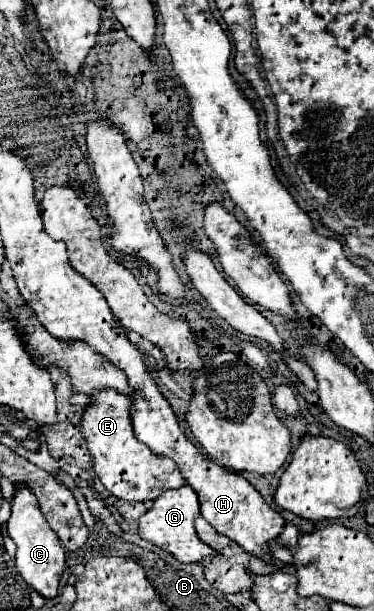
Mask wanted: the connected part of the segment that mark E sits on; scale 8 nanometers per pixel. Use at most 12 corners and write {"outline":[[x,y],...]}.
{"outline":[[95,392],[81,422],[103,486],[155,500],[185,478],[147,452],[131,398]]}

